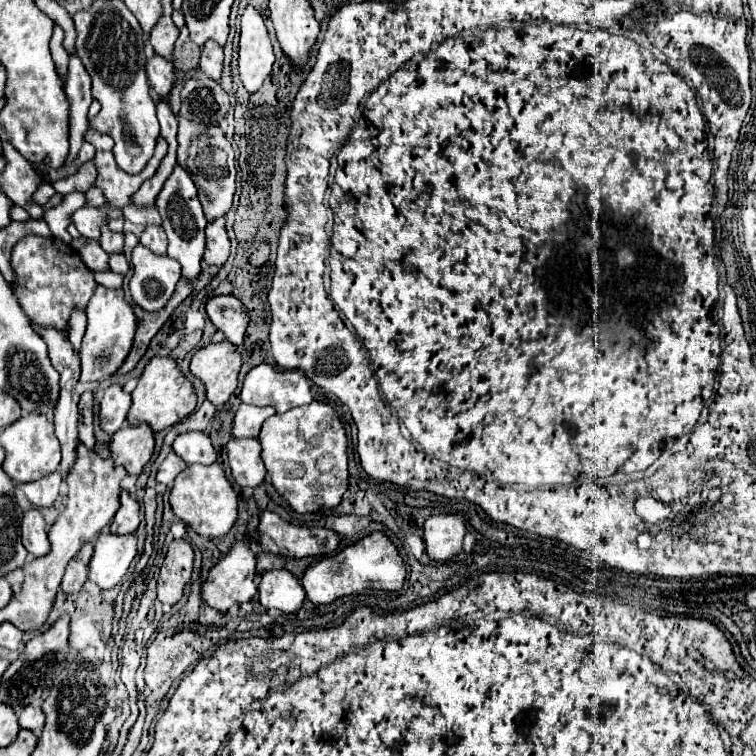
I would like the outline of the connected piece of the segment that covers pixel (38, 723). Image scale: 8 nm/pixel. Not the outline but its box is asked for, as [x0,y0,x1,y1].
[19,705,45,733]

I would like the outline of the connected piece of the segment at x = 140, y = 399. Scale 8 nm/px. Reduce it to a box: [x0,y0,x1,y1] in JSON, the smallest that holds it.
[127,357,195,431]

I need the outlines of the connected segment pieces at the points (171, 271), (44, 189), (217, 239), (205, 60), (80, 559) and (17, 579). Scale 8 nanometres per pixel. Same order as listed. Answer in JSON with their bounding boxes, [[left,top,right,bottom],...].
[[129,245,181,311],[33,181,55,206],[203,217,229,267],[199,41,223,81],[61,543,93,593],[5,568,24,594]]

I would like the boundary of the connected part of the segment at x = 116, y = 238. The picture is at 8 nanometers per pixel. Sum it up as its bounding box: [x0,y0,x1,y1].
[99,223,123,255]

